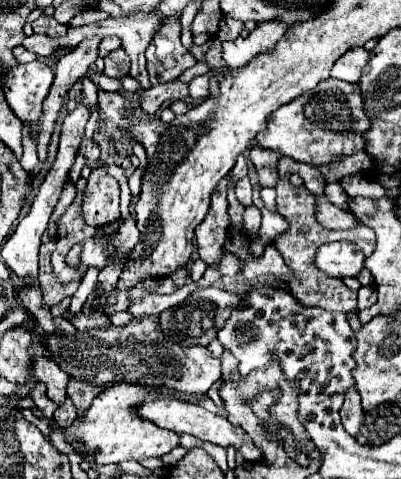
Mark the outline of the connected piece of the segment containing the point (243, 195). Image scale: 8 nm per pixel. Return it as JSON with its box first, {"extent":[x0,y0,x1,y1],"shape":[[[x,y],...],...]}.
{"extent":[235,178,253,206],"shape":[[[243,178],[243,180],[237,182],[235,194],[237,194],[237,198],[239,198],[239,202],[241,202],[243,206],[251,206],[251,204],[253,204],[253,202],[251,202],[251,182],[249,182],[249,178]]]}

